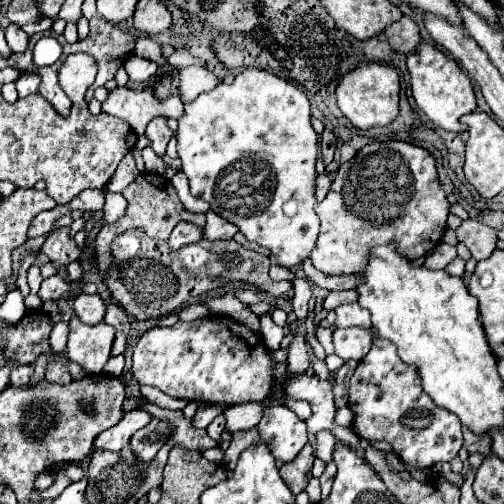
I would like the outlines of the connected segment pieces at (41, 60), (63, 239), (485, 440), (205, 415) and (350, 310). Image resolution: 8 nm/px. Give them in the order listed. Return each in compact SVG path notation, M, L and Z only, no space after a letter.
M43 37L33 49L33 60L36 66L50 66L61 56L63 48L54 37Z
M58 228L58 230L50 232L46 236L44 246L42 246L42 252L52 262L58 262L58 264L64 264L64 266L74 262L74 260L78 260L82 256L82 252L74 244L74 240L68 238L68 232L70 232L70 228Z
M482 436L482 438L478 438L476 444L470 444L470 446L468 446L468 452L470 452L470 454L478 452L478 454L482 454L484 458L490 456L490 454L492 454L492 450L490 450L490 436Z
M202 404L196 411L192 424L196 428L204 428L212 422L212 420L219 414L221 414L229 406L224 405L208 405Z
M344 304L336 310L338 314L338 320L336 320L336 326L360 326L360 328L370 328L372 322L370 322L370 312L366 308L362 308L360 304Z

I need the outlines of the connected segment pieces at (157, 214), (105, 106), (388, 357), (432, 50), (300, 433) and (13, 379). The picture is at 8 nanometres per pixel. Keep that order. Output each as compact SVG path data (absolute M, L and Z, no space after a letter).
M142 172L142 174L138 174L136 180L134 180L132 184L128 184L122 194L124 194L124 198L128 200L128 208L126 208L124 218L120 218L120 220L114 222L114 224L104 226L104 228L98 232L98 236L96 236L98 272L100 272L100 278L102 278L102 280L108 278L108 268L110 268L112 262L114 262L114 260L112 260L112 250L110 250L110 246L112 246L112 242L114 242L122 232L126 232L126 230L130 230L130 228L140 228L140 230L144 230L144 232L146 232L148 236L152 236L152 238L168 240L168 236L170 236L172 228L176 226L176 222L186 220L186 222L196 224L198 228L204 226L204 214L188 212L188 210L180 204L178 196L176 196L176 190L174 190L174 186L170 184L170 180L164 178L164 176L160 176L160 174L152 174L152 172Z
M114 88L110 96L102 102L102 112L110 112L116 118L126 120L138 136L144 134L146 124L156 116L180 118L184 116L184 104L178 96L168 100L152 98L150 90L132 90L132 88Z
M374 336L370 352L358 362L350 378L350 402L354 414L352 428L362 440L384 440L408 470L426 470L434 464L450 462L462 448L462 424L456 414L438 408L422 390L420 374L396 354L392 342Z
M420 42L418 48L410 54L406 54L406 66L410 72L410 86L412 96L418 104L418 108L440 128L450 132L462 132L464 126L460 126L460 116L474 112L476 98L470 78L460 70L456 60L446 56L442 50L428 42Z
M264 406L262 420L260 420L260 424L256 428L258 428L260 438L270 448L272 456L282 460L282 462L292 462L298 456L298 452L308 442L308 438L306 438L306 424L288 406Z
M18 364L12 374L10 374L10 384L12 386L26 386L30 374L34 374L34 366L32 364Z

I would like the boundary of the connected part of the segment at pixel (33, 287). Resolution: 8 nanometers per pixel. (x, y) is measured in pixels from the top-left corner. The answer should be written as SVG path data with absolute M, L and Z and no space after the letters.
M30 266L30 270L28 270L28 286L30 286L30 292L32 292L32 294L38 294L40 282L42 282L40 268L38 268L38 266Z

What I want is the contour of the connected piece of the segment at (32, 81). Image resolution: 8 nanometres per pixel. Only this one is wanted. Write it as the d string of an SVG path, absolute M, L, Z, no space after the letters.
M20 72L20 76L16 78L16 90L18 90L18 98L26 98L30 94L36 94L40 88L42 78L36 72Z

